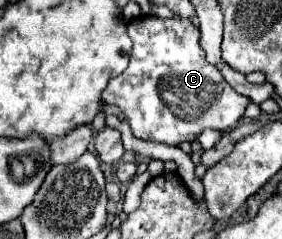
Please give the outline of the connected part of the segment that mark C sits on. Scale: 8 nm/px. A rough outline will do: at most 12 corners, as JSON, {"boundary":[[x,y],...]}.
{"boundary":[[140,16],[102,92],[140,140],[234,128],[250,100],[192,20]]}

